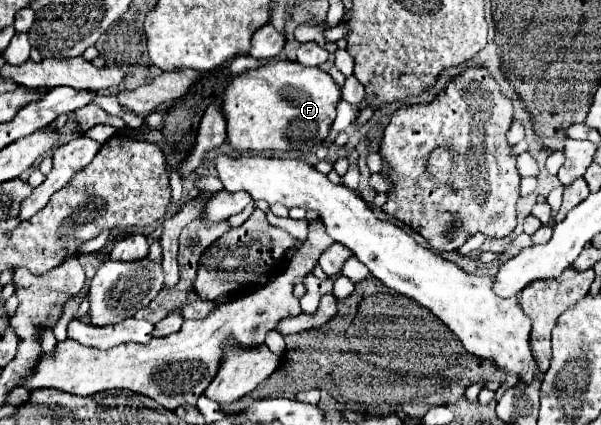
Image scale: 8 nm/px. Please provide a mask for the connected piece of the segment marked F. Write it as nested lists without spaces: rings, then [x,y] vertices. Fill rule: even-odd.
[[[276,62],[266,64],[246,74],[240,74],[230,80],[224,98],[222,110],[228,124],[228,144],[234,150],[312,150],[328,138],[328,130],[336,118],[336,106],[340,102],[340,88],[330,78],[330,74],[320,68],[306,68],[298,62]]]

